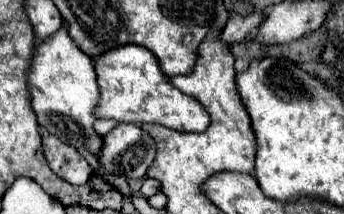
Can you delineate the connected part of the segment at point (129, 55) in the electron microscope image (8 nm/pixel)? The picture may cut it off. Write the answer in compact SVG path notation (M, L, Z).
M117 46L95 60L99 102L93 110L95 118L113 118L117 122L143 124L153 122L171 130L201 132L209 126L209 114L195 98L183 94L167 82L153 54L141 46Z

